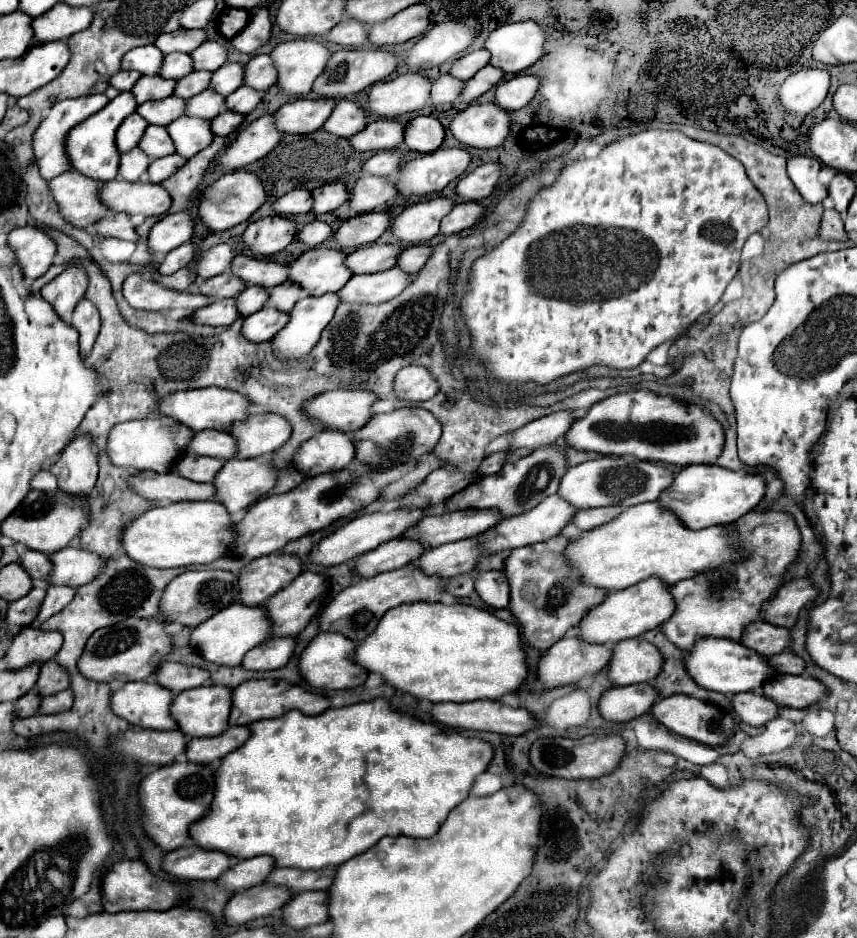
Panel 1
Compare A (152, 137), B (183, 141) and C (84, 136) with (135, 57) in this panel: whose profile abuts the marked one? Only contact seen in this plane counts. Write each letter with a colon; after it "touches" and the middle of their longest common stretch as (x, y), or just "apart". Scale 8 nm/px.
A: apart
B: apart
C: apart

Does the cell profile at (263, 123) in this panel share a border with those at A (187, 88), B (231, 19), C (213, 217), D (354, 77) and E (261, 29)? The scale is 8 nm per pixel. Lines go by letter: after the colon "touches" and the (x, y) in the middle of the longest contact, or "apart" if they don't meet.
A: apart
B: apart
C: touches (234, 170)
D: apart
E: apart

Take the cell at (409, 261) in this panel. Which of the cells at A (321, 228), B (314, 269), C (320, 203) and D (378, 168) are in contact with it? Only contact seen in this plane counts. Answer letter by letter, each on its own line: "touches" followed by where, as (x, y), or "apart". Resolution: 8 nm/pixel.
A: apart
B: apart
C: apart
D: apart

